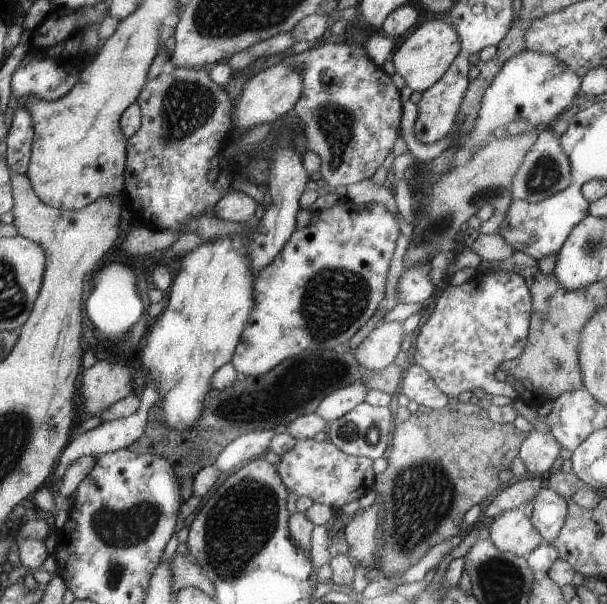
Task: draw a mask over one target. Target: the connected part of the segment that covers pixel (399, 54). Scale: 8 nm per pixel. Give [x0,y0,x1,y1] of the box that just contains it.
[391,18,459,93]

